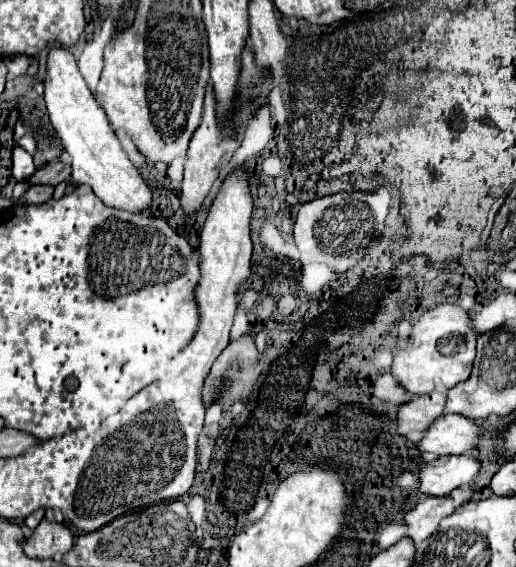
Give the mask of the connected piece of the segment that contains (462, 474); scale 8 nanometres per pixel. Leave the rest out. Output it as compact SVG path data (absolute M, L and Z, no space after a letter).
M440 456L420 468L420 492L446 496L456 488L468 486L478 476L482 464L476 456Z

